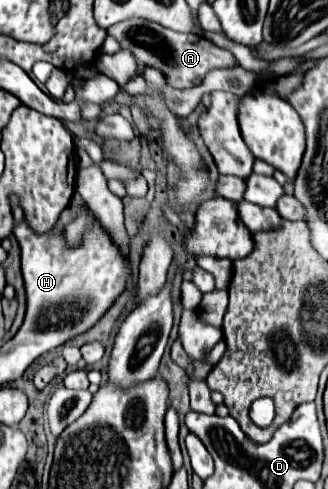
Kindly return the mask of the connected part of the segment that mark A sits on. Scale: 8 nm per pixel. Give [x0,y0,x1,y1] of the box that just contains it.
[108,17,238,89]

